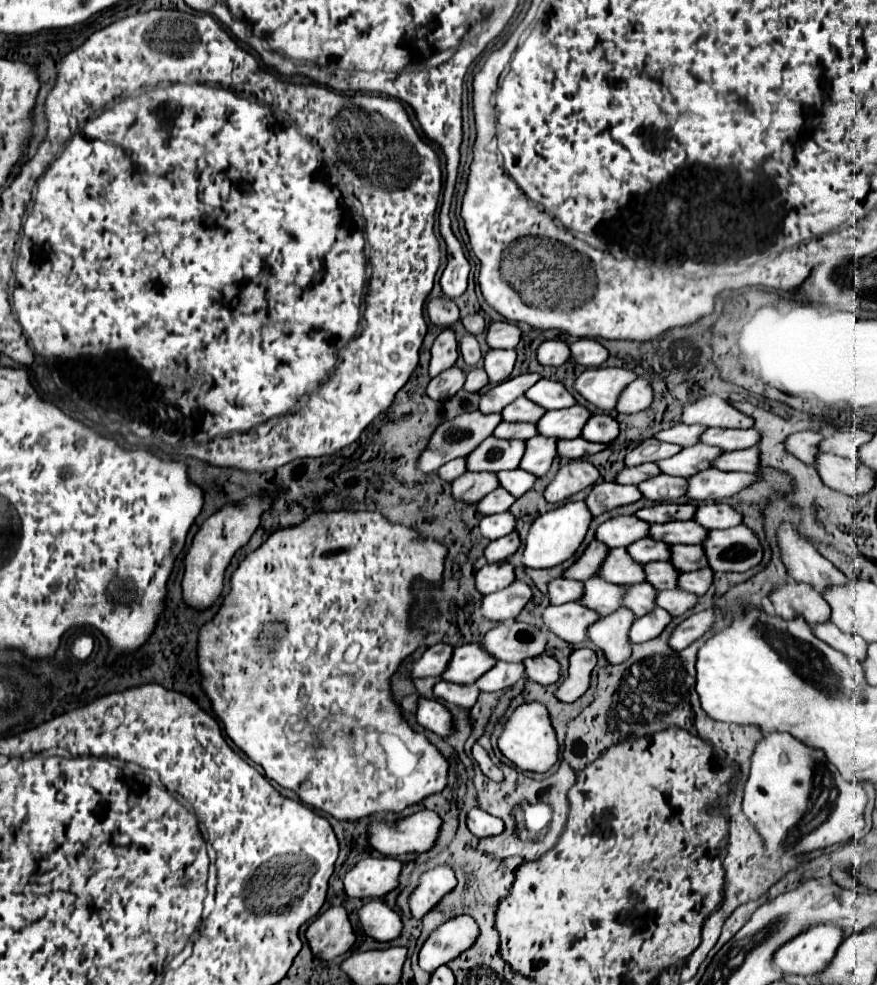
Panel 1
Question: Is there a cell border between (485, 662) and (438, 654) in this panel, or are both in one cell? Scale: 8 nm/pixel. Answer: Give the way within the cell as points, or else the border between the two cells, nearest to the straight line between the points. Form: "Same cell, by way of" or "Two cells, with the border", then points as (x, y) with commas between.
Two cells, with the border (440, 677), (444, 673), (446, 666), (449, 666), (450, 658), (453, 658), (454, 648)

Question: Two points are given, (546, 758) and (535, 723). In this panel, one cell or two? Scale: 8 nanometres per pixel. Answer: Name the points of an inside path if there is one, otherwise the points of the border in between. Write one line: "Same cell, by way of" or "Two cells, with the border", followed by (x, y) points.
Same cell, by way of (542, 741)

